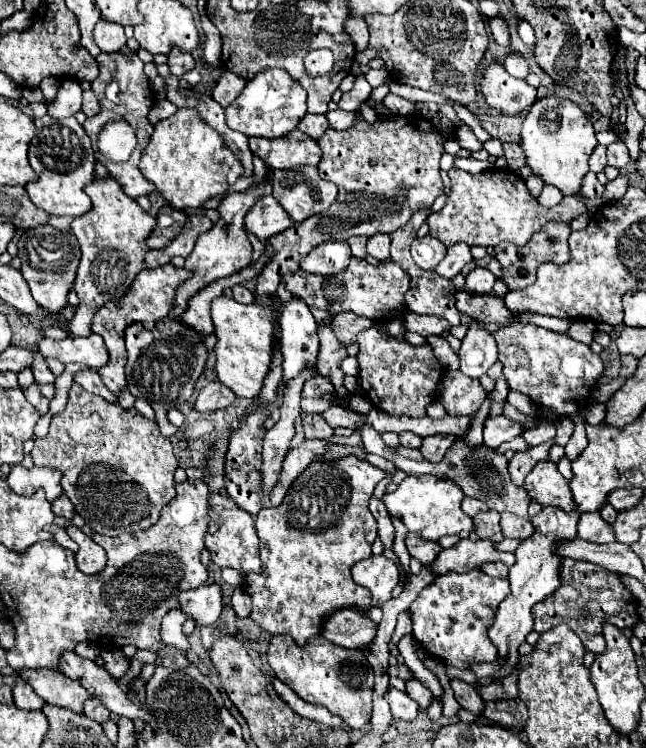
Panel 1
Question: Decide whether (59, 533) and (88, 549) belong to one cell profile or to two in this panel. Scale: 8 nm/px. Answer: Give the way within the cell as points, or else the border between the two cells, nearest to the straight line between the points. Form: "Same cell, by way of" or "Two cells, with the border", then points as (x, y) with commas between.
Two cells, with the border (65, 526), (67, 533), (71, 536), (71, 539), (73, 539), (73, 541), (75, 541), (75, 543), (79, 545), (78, 551), (75, 554)

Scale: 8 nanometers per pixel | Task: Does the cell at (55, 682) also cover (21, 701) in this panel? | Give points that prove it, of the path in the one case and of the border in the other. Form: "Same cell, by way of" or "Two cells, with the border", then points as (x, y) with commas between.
Two cells, with the border (19, 674), (35, 690), (36, 696), (42, 697), (45, 700), (46, 704)

